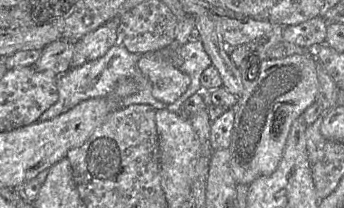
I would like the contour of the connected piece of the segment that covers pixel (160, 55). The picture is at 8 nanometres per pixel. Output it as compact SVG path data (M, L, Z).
M168 46L155 52L142 54L137 63L142 74L151 83L153 97L167 104L175 102L190 85L190 77L172 63L174 54L177 54L175 47Z

